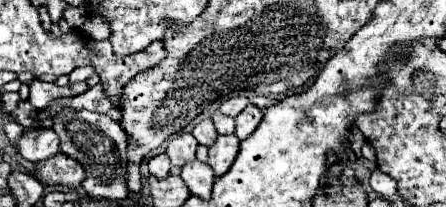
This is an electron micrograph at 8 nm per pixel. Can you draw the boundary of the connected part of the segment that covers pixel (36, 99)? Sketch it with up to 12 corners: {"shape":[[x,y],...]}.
{"shape":[[38,77],[30,83],[28,101],[42,109],[60,97],[84,93],[86,83],[56,83]]}

